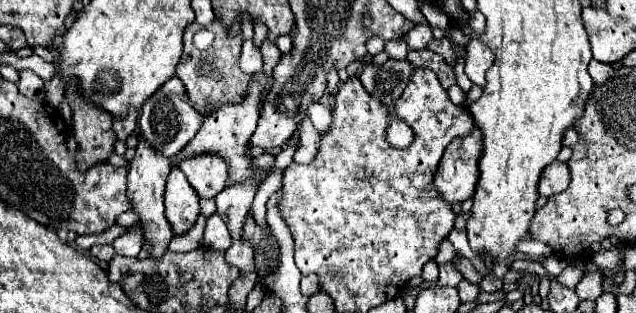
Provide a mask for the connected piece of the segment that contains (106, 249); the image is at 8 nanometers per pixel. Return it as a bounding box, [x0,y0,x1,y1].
[90,244,114,262]

